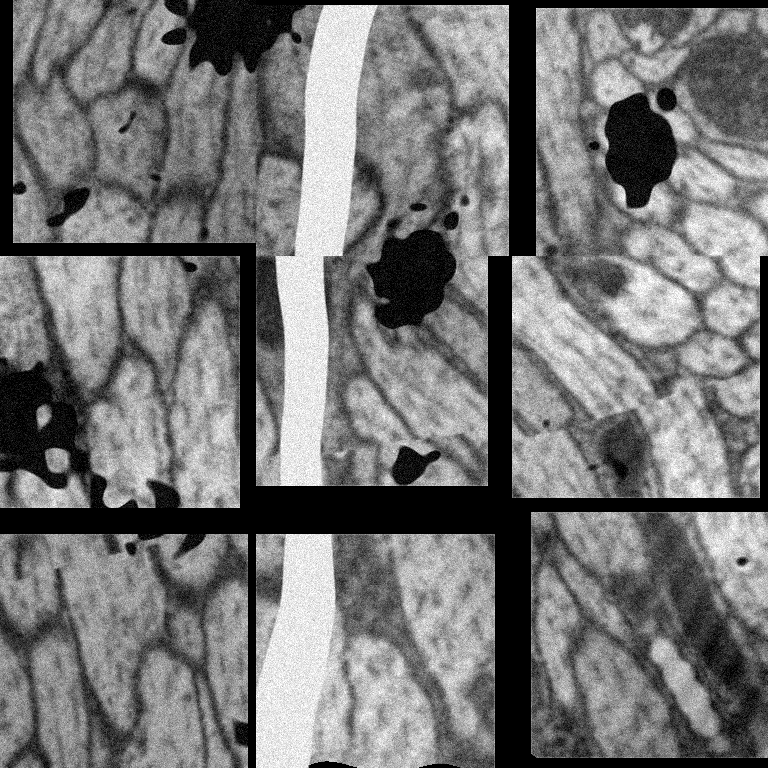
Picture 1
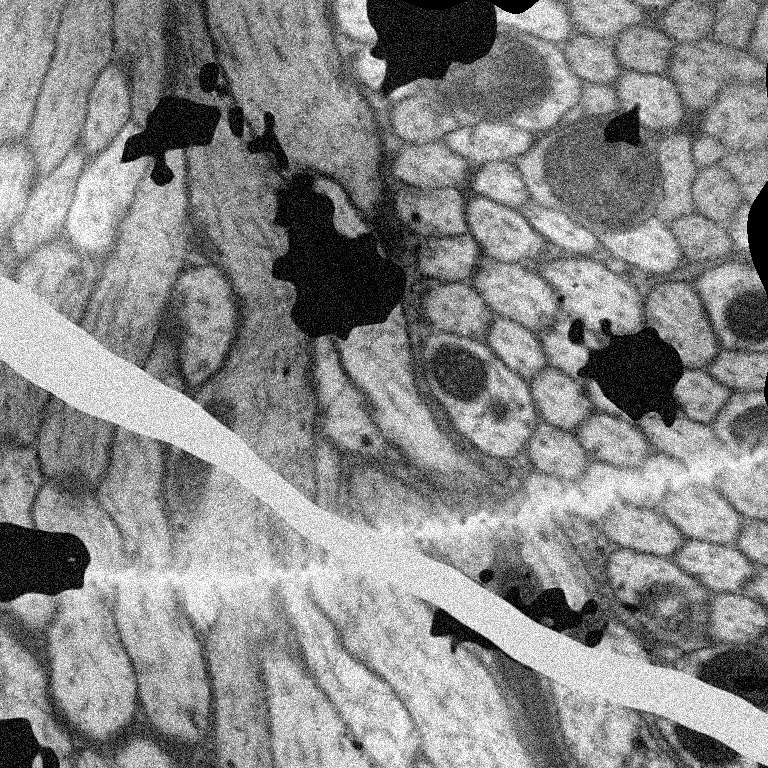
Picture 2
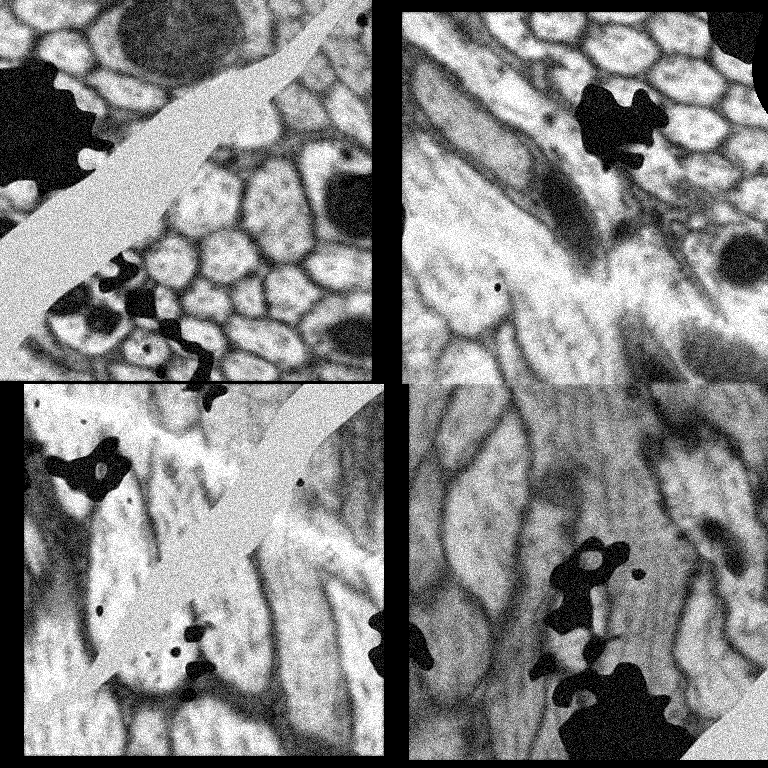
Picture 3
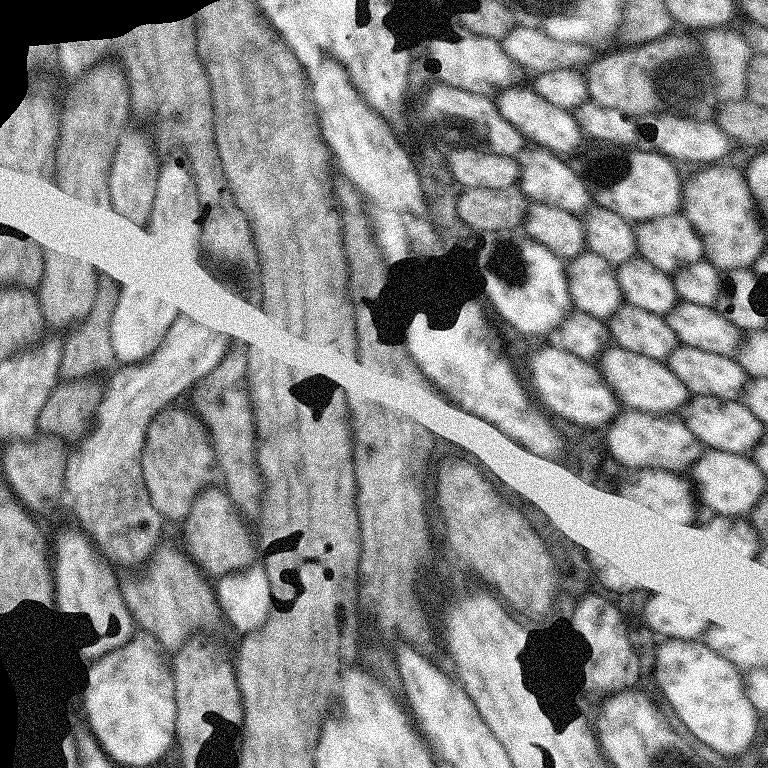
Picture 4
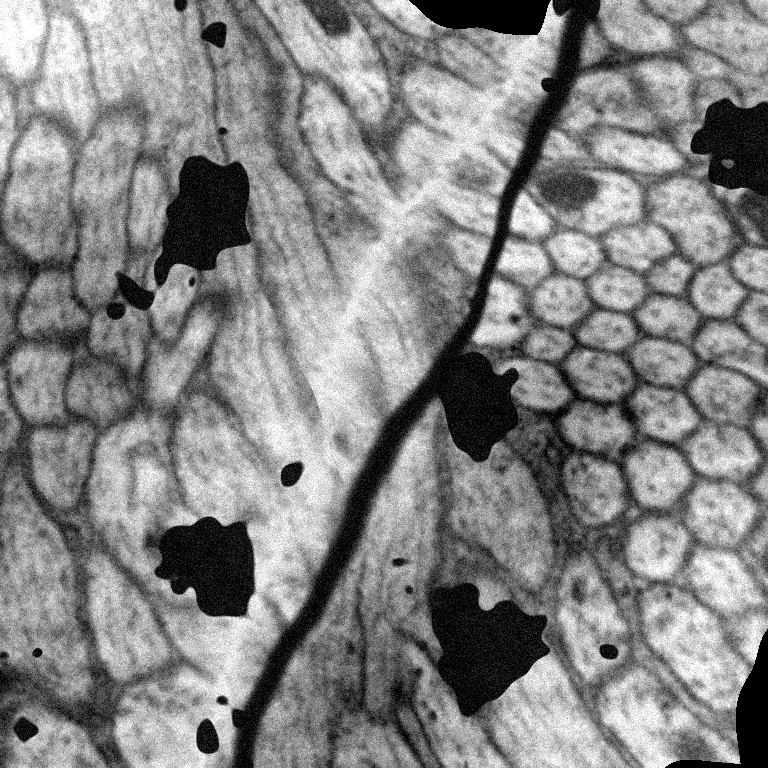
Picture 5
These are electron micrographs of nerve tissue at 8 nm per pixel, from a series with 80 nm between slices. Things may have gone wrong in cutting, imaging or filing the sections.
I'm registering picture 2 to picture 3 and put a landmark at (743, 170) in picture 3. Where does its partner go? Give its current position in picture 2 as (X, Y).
(761, 611)

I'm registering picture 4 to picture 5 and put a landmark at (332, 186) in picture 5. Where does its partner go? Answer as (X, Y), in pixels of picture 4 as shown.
(343, 154)

